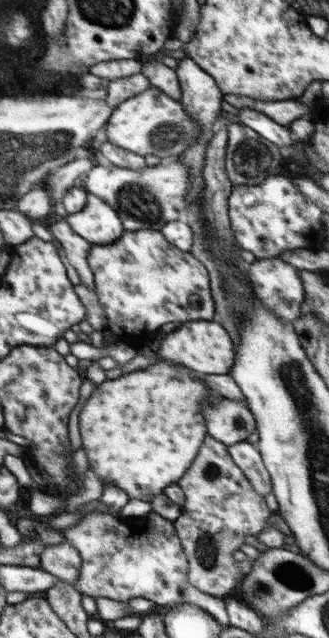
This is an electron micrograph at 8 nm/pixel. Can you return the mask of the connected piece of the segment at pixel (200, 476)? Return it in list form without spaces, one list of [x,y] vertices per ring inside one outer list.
[[[212,436],[201,445],[193,470],[188,470],[178,485],[183,489],[185,503],[181,506],[179,518],[174,520],[176,533],[188,553],[191,572],[188,577],[193,586],[206,594],[225,598],[244,580],[233,552],[245,544],[247,536],[263,532],[265,522],[273,514],[262,494],[257,493],[244,470],[233,461],[233,455],[225,443]]]

